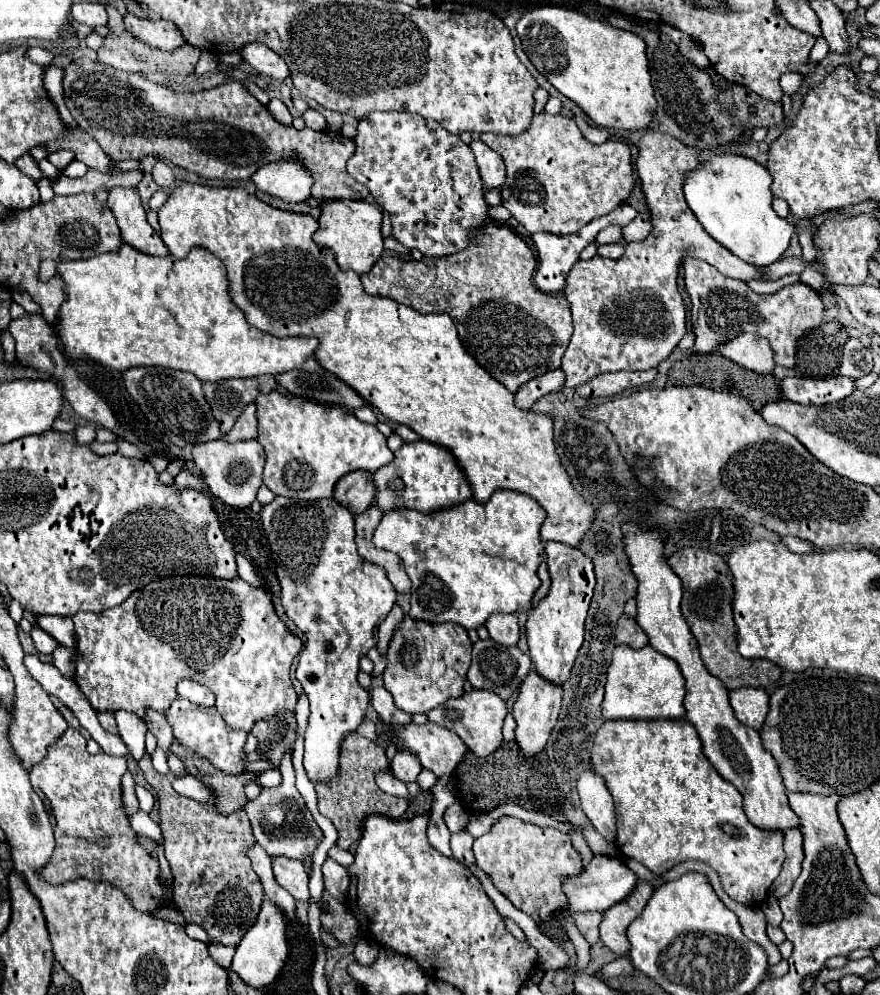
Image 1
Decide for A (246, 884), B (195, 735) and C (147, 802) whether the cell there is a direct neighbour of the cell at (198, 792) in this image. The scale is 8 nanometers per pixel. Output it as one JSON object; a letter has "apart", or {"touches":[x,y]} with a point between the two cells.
{"A":{"touches":[186,796]},"B":"apart","C":"apart"}

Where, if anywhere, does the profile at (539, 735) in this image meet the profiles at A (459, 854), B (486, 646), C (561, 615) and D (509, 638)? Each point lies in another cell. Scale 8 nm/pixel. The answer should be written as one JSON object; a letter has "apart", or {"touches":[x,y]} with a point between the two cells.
{"A":"apart","B":{"touches":[524,678]},"C":{"touches":[545,678]},"D":"apart"}

